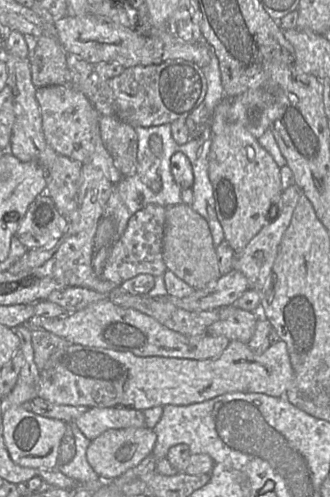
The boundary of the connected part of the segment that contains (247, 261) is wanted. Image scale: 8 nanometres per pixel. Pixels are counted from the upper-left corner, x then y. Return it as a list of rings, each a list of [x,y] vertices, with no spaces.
[[[293,184],[283,190],[281,200],[279,202],[279,215],[275,221],[263,227],[257,235],[244,247],[243,250],[235,252],[233,259],[233,269],[240,271],[246,278],[249,284],[249,289],[254,289],[258,292],[262,291],[272,272],[278,249],[282,241],[283,235],[290,225],[292,215],[299,201],[301,189]]]

